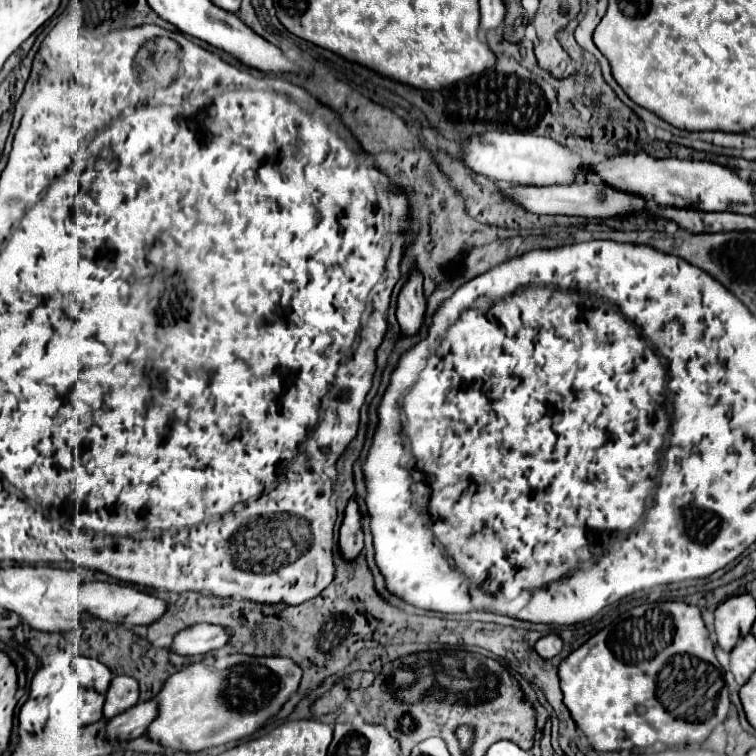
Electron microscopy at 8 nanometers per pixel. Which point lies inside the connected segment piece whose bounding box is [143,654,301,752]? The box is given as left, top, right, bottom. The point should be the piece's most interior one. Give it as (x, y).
(191, 718)

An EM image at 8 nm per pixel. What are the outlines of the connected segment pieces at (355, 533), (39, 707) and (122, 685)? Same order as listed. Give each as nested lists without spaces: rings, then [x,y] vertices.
[[[351,500],[347,510],[345,510],[345,518],[339,530],[339,550],[341,556],[345,560],[353,560],[361,554],[363,550],[363,532],[359,528],[359,508],[357,504]]]
[[[47,698],[27,700],[19,712],[19,730],[39,734],[47,720]]]
[[[115,676],[109,690],[107,690],[107,694],[105,694],[103,714],[109,720],[109,718],[129,710],[137,702],[139,702],[137,682],[133,678],[129,678],[129,676]]]

